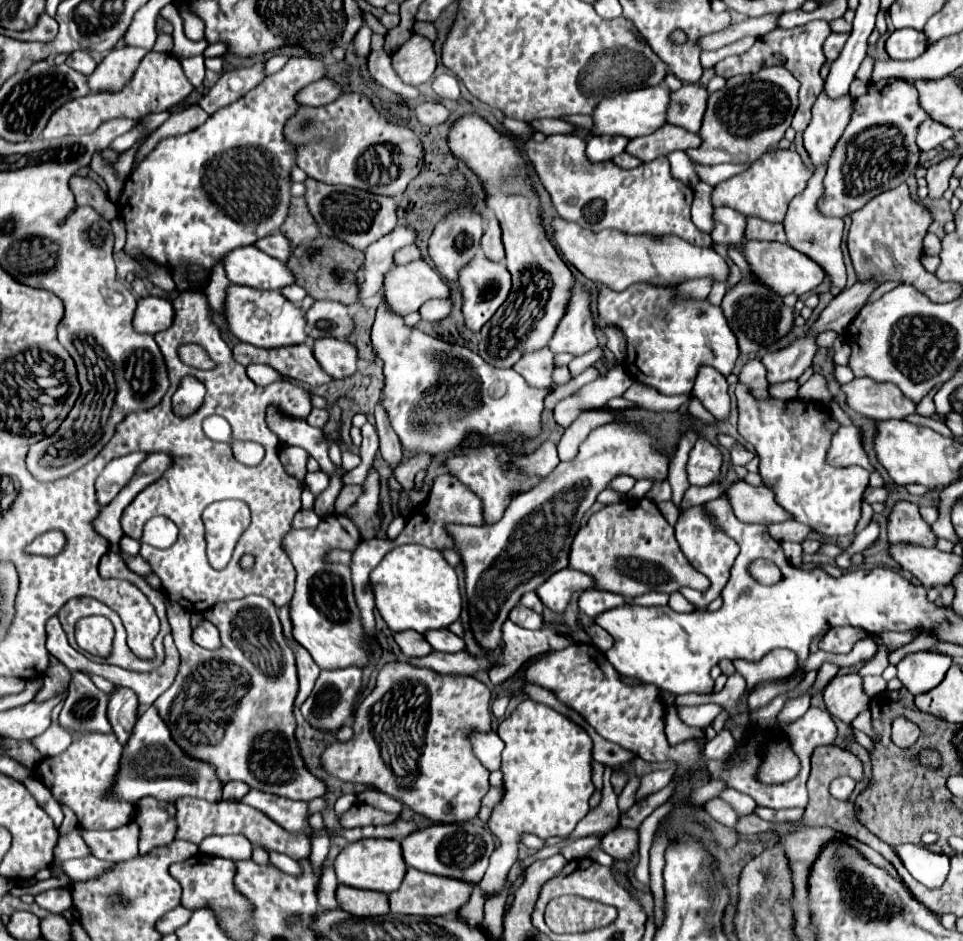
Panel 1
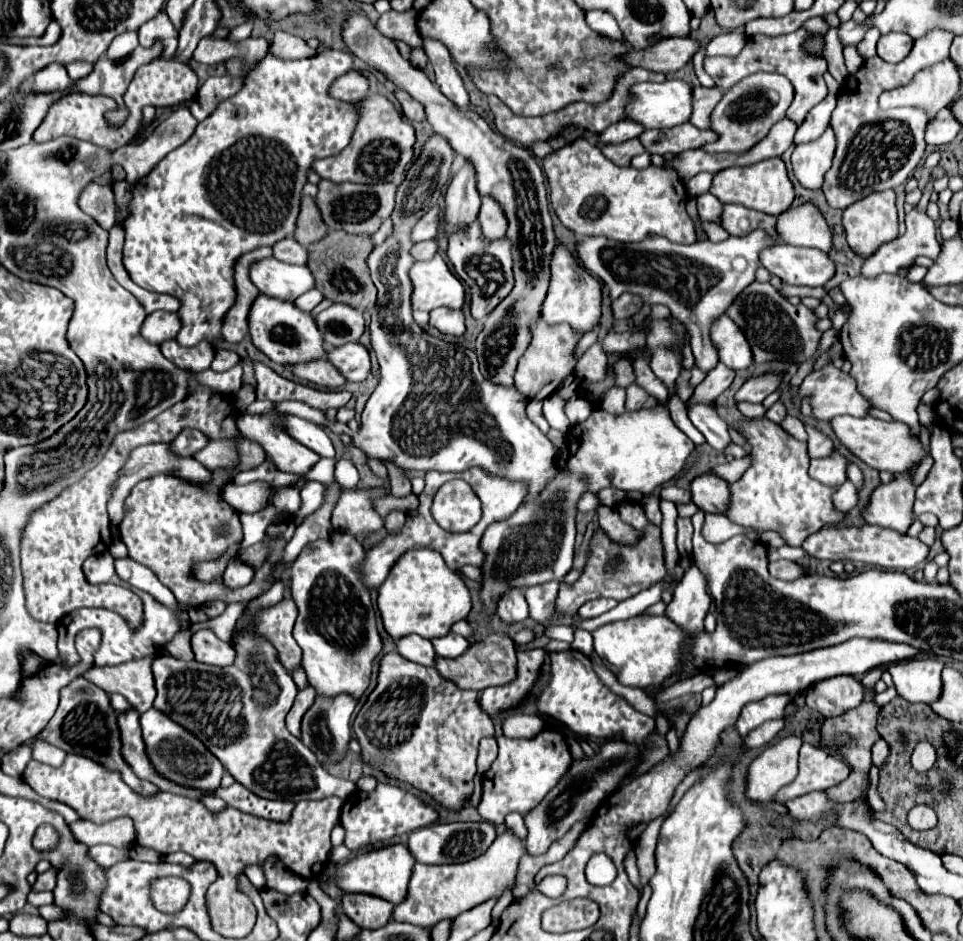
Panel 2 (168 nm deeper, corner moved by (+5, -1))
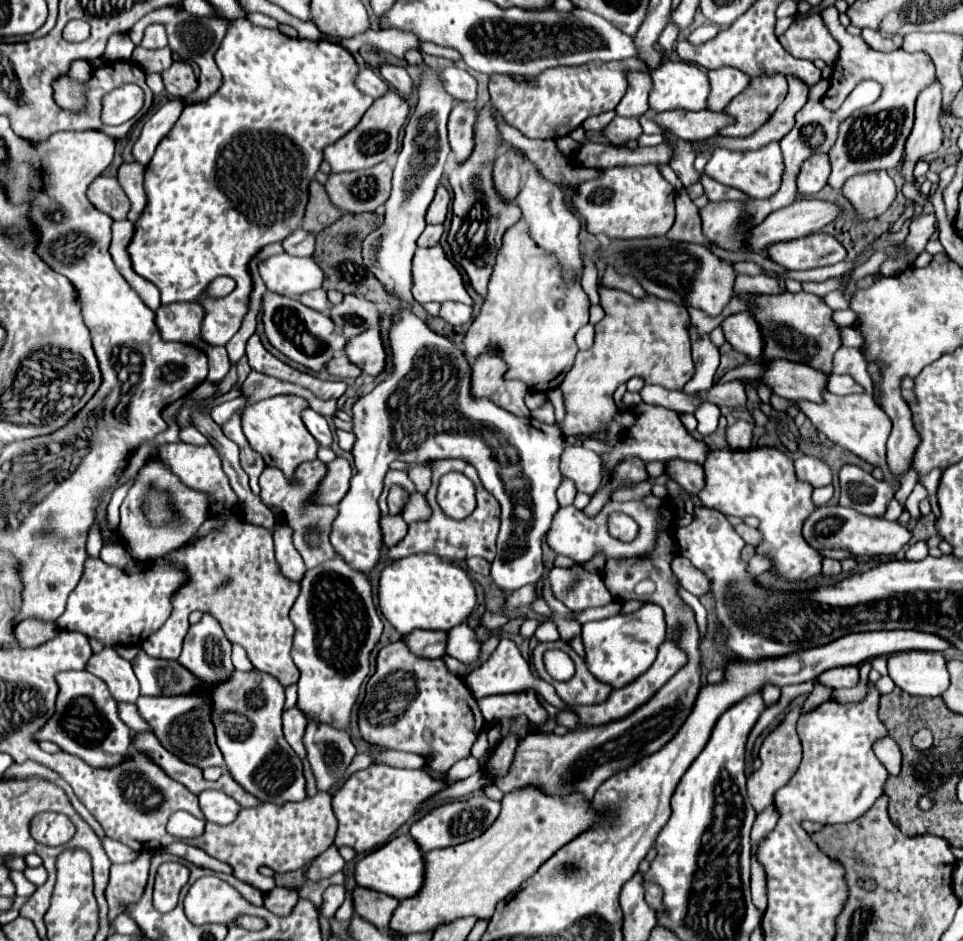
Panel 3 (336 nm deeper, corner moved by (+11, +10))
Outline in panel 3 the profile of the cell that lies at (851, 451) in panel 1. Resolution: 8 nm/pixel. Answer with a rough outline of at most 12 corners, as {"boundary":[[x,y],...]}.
{"boundary":[[815,457],[795,459],[795,475],[813,487],[831,483],[831,469]]}

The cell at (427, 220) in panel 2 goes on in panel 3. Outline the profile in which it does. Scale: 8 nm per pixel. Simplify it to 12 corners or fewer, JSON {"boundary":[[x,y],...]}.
{"boundary":[[439,185],[427,211],[427,223],[443,223],[447,217],[449,191]]}

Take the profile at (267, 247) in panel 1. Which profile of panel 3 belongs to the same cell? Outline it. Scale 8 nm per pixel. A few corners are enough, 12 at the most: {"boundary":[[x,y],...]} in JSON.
{"boundary":[[297,229],[283,241],[289,255],[311,257],[315,233]]}

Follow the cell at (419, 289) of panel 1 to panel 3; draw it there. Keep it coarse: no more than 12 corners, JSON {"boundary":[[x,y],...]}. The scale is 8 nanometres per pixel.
{"boundary":[[441,245],[415,251],[411,293],[419,303],[473,305]]}

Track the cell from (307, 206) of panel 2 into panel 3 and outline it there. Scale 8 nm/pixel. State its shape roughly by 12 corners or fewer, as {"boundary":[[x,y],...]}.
{"boundary":[[319,181],[309,187],[303,229],[319,233],[343,215]]}

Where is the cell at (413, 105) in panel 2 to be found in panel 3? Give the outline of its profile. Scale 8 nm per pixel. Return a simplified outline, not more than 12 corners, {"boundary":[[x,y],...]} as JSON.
{"boundary":[[381,63],[381,77],[403,97],[413,93],[413,79],[403,65]]}

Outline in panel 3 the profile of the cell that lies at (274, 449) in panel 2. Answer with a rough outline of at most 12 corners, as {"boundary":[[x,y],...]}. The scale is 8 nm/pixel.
{"boundary":[[277,395],[243,411],[243,433],[287,477],[317,459],[309,405]]}

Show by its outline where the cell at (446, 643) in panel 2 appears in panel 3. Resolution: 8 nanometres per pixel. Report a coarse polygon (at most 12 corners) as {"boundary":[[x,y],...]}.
{"boundary":[[471,627],[449,631],[447,655],[475,663],[481,641]]}

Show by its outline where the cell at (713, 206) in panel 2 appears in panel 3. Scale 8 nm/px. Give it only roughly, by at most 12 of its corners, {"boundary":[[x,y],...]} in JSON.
{"boundary":[[665,133],[673,145],[671,169],[685,187],[699,181],[693,145]]}

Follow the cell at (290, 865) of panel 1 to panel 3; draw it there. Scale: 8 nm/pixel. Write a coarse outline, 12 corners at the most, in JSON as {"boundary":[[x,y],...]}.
{"boundary":[[329,885],[321,913],[329,919],[343,905],[345,887]]}

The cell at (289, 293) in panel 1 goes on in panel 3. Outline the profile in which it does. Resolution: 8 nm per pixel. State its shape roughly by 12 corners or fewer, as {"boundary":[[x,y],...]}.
{"boundary":[[323,289],[303,293],[299,301],[315,311],[333,307]]}

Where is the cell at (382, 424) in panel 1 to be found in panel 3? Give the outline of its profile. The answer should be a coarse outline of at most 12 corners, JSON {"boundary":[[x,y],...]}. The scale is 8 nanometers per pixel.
{"boundary":[[401,487],[389,491],[389,515],[401,515],[409,493]]}

